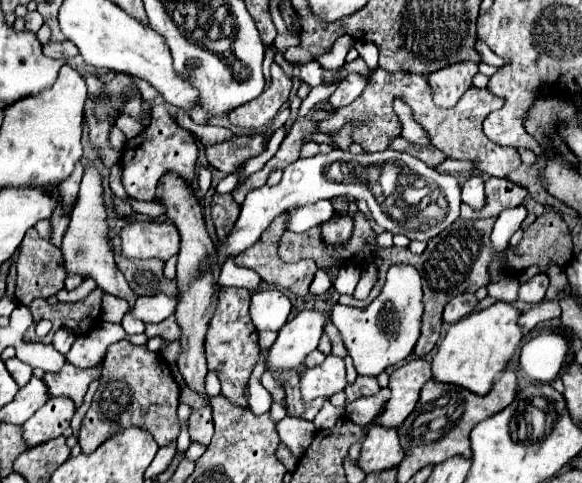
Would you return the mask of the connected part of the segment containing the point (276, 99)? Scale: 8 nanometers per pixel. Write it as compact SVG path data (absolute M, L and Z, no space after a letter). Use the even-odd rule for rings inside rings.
M272 64L270 70L272 70L270 86L254 102L246 102L228 114L228 120L234 126L244 130L264 128L278 114L280 106L288 100L288 94L292 88L290 76L286 76L286 72L278 64Z

